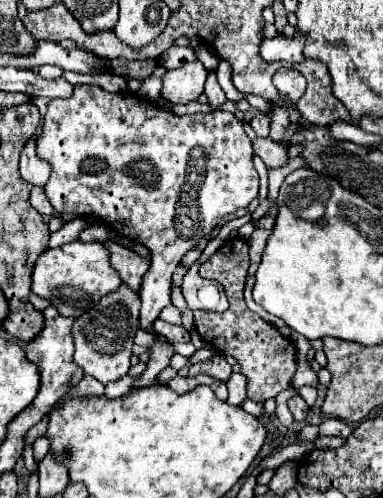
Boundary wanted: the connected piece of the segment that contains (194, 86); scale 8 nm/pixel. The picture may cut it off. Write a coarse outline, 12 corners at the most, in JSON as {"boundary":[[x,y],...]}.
{"boundary":[[186,62],[162,78],[170,104],[196,100],[206,82],[202,62]]}

